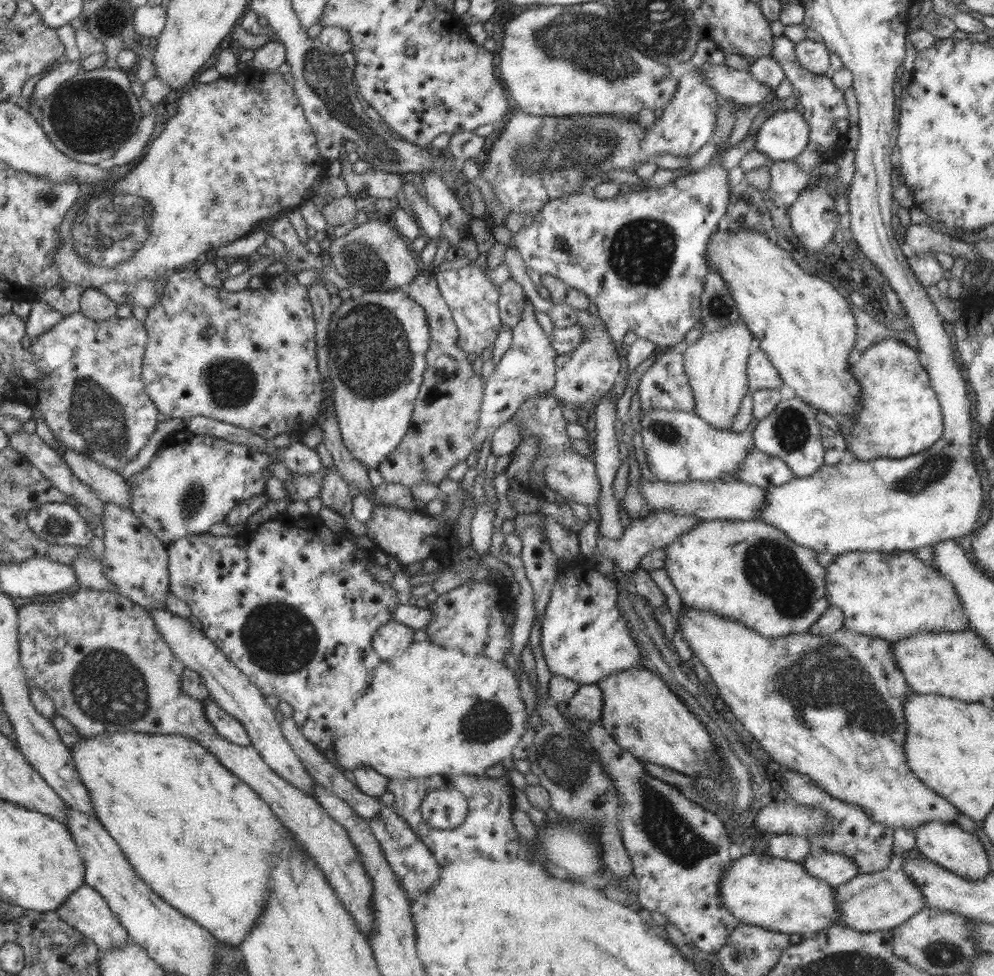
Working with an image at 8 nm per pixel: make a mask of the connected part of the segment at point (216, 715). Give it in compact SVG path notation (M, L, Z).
M210 698L204 700L203 703L206 718L222 738L238 746L251 745L251 740L246 729L236 720L236 717L224 712L224 710Z

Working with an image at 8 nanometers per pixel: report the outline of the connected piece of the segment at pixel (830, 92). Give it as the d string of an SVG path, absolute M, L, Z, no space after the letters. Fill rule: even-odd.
M784 35L780 37L772 36L772 53L770 57L780 63L784 70L785 78L790 81L792 87L800 93L799 99L804 113L804 120L809 126L809 142L806 149L800 155L796 156L794 162L805 172L811 176L811 181L807 184L808 187L822 186L821 178L824 175L818 174L818 163L826 160L834 160L837 154L847 146L847 134L850 128L850 114L848 107L844 102L844 92L838 89L832 78L827 74L813 74L798 62L796 59L796 44L789 40Z

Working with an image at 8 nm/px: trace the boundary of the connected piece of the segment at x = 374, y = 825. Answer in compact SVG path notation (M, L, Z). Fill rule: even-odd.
M383 804L382 810L371 820L367 821L370 830L379 842L388 864L394 874L403 884L410 901L417 901L429 891L429 888L439 877L437 872L441 867L428 847L418 838L418 835L406 824L406 821L395 813L393 805Z

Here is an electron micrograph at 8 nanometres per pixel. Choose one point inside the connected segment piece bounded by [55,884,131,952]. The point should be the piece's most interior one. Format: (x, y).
(85, 910)

